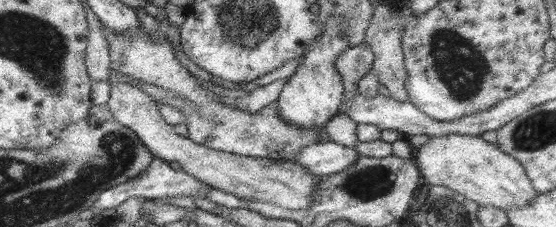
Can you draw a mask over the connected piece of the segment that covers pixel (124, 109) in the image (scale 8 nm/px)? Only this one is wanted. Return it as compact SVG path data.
M112 83L109 106L118 123L134 131L153 157L167 162L176 161L191 177L212 189L220 189L242 199L268 201L290 210L302 210L314 202L314 190L325 179L308 172L294 161L274 161L270 158L253 158L210 149L198 145L190 138L180 136L174 126L161 117L157 103L144 91L124 83Z

